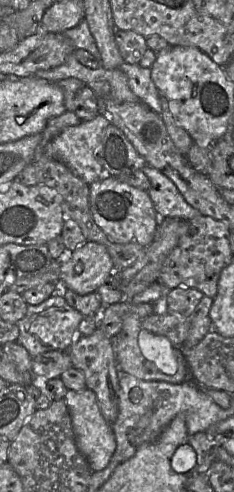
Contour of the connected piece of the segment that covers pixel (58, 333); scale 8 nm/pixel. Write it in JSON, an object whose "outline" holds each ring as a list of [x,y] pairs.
{"outline":[[[52,295],[38,305],[28,305],[26,315],[16,324],[19,336],[16,340],[32,357],[49,351],[67,351],[77,338],[82,337],[78,325],[83,315],[71,307],[64,297]]]}

